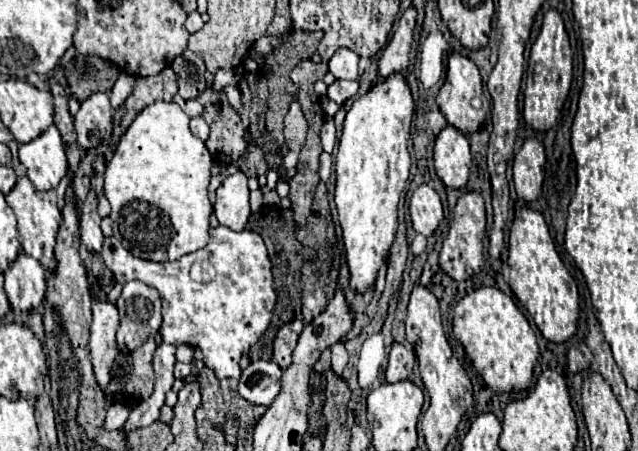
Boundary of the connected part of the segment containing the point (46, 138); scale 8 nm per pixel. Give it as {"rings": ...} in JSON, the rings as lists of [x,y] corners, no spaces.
{"rings":[[[47,127],[39,137],[19,147],[19,161],[27,167],[27,177],[37,189],[55,189],[67,173],[67,157],[59,129]]]}

